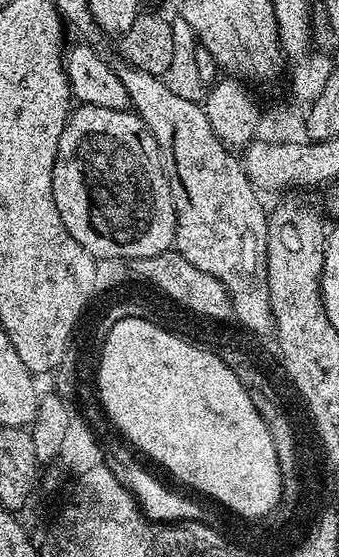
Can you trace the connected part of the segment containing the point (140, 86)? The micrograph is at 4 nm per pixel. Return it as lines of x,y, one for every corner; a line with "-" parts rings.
121,55
110,58
111,69
125,83
125,91
131,100
130,108
138,113
159,148
163,160
163,169
167,173
169,191
175,204
175,243
174,248
193,267
201,267
201,271
214,274
215,278
227,281
227,290
235,296
235,308
243,321
264,334
272,328
273,322
267,310
267,285
264,276
267,273
267,215
259,202
260,190
251,184
247,172
243,170
243,162
235,157
230,148
223,144
213,131
207,118
206,108
198,101
181,99
180,96
166,86
163,77
149,75
149,71
141,71
133,67

